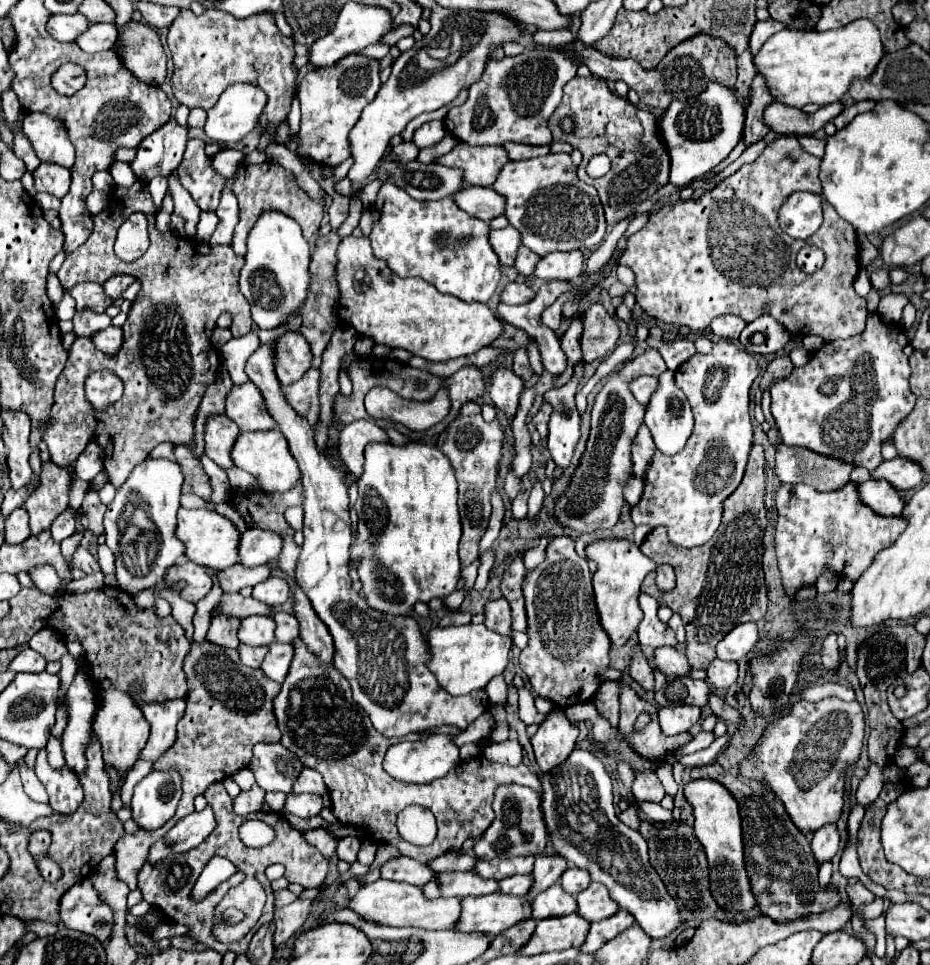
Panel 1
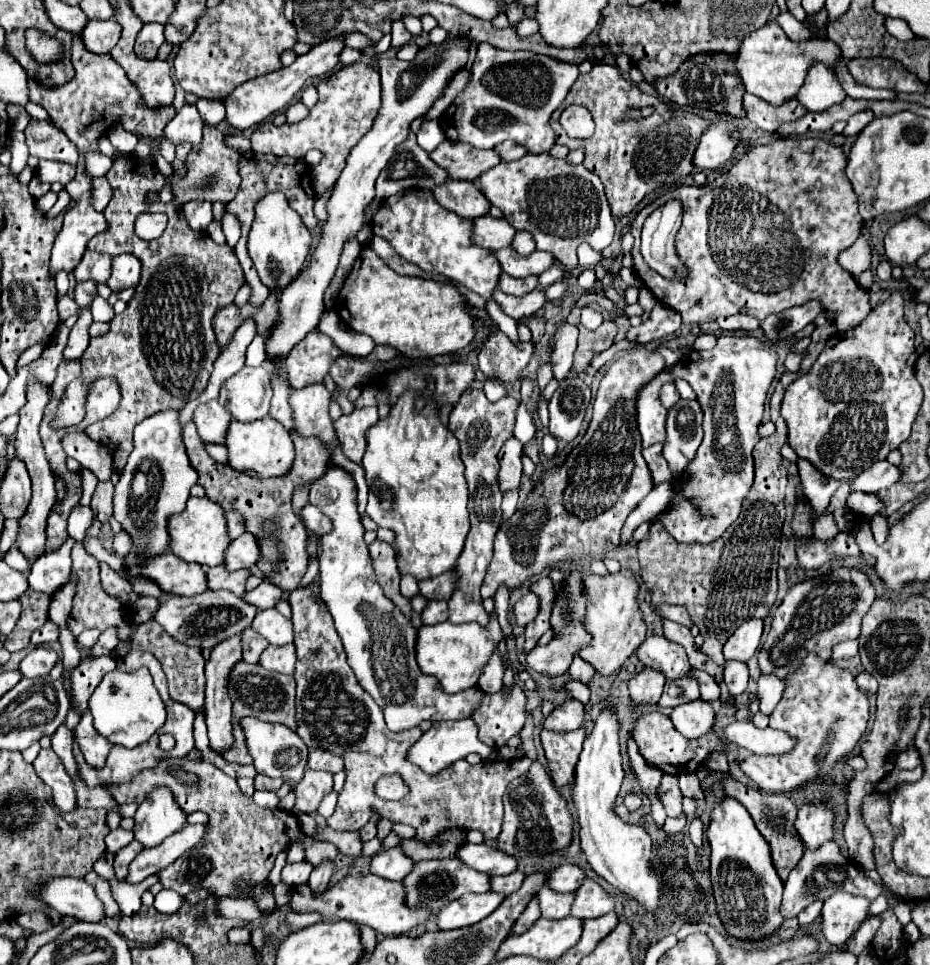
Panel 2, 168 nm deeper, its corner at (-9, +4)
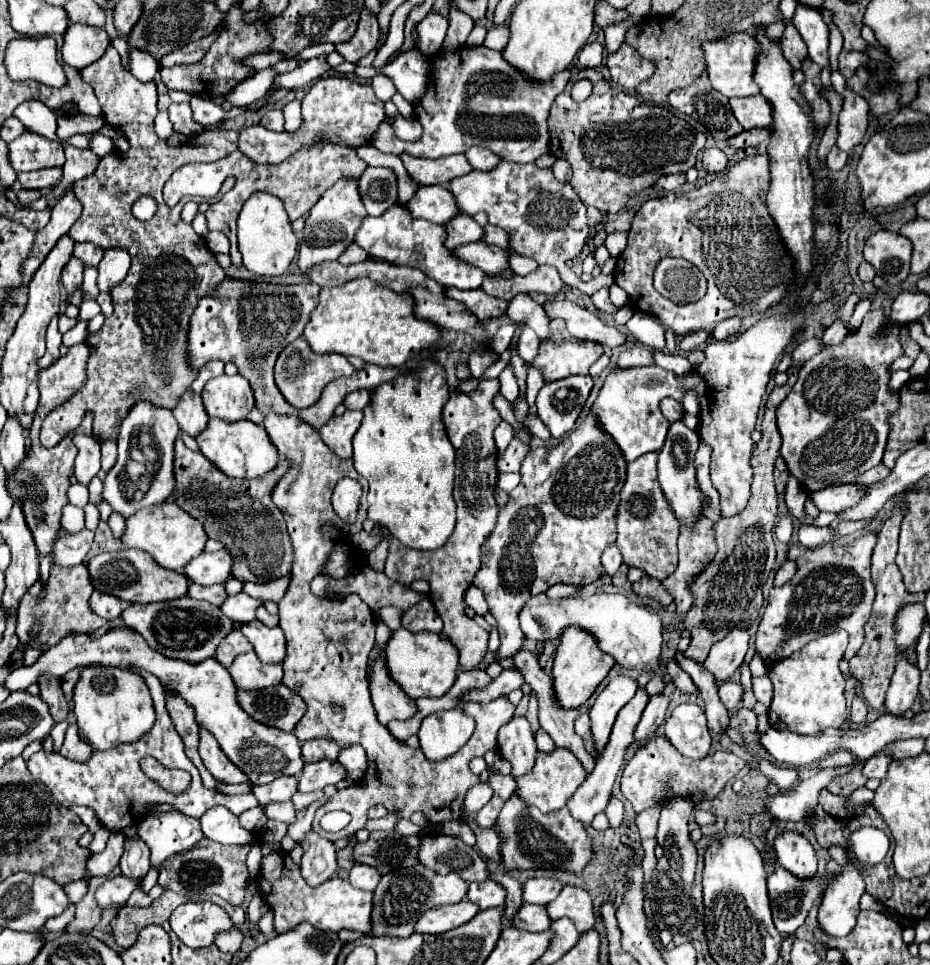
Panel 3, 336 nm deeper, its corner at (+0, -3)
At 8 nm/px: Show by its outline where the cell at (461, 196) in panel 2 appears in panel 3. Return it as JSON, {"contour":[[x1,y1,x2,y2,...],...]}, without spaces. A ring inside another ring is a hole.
{"contour":[[420,186,406,208,414,218,422,218,434,224,446,224,460,214,454,194,442,186]]}

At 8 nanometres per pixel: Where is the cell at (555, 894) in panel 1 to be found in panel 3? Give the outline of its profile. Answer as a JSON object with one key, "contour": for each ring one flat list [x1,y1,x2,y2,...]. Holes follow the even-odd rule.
{"contour":[[522,904,518,914,512,920,512,926,528,932,544,932,552,924,550,916,546,914,546,906,538,904]]}

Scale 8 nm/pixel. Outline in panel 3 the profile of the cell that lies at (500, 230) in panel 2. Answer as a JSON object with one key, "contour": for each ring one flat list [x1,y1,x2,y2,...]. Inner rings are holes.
{"contour":[[458,214,458,218,452,218,446,224,448,238,446,238,446,248,454,250,470,242,480,242,484,236,484,228,468,214]]}

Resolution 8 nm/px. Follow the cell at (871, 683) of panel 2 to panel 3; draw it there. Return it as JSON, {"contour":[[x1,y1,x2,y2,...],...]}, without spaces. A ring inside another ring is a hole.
{"contour":[[856,696,856,698,852,700,852,708,850,708,850,720,852,720,852,722,856,722,856,724,862,724,862,722,864,722,864,718,866,718,866,712,868,712,866,702,864,702,860,696]]}

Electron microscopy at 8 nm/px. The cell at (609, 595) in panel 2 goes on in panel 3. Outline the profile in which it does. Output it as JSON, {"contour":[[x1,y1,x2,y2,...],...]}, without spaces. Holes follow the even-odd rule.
{"contour":[[568,626,562,634,556,658,554,658,554,690,556,698,564,708,578,708,582,706,598,688,598,684,608,676,610,668,614,666,614,658,600,650,598,640,580,626]]}

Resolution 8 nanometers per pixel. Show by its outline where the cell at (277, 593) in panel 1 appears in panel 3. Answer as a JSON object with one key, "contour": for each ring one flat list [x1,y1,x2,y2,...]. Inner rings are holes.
{"contour":[[240,592,236,596,228,596,228,600,222,604,222,612,234,620,236,624,244,624,256,618,256,610,262,606,262,600,256,600,248,596,246,592]]}

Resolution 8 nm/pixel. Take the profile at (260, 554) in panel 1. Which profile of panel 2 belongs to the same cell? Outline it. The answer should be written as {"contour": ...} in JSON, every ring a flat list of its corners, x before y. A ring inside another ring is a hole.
{"contour":[[243,533,241,537,229,543,227,555,223,555,223,565,227,565,227,569,231,571,239,571,255,565,257,559,259,559,259,547,255,537]]}

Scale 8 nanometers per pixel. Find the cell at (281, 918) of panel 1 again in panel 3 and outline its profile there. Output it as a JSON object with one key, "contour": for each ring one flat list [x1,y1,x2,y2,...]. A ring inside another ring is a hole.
{"contour":[[310,832,302,842,302,878,308,886,320,886,336,874,336,850,326,838]]}

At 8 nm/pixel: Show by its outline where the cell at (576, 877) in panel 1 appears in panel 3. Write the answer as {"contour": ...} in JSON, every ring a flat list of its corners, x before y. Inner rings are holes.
{"contour":[[530,878,524,884,524,902,528,904,550,904,562,892,564,882,554,878]]}

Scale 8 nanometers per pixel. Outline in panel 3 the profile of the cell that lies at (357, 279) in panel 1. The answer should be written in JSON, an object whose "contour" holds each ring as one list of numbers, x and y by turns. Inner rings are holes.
{"contour":[[354,278,338,288,322,288,320,304,310,316,304,338,318,354,336,352,344,356,358,356,376,366,402,366,422,350,436,346,440,342,440,330,434,326,434,322,414,318,414,298,410,298,410,294,394,294,394,290,380,286,370,278]]}

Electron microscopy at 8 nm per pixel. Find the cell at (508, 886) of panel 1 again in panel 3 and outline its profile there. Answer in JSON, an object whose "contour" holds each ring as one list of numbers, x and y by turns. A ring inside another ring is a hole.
{"contour":[[494,880,472,882,468,888,468,898,472,902,478,902,478,906,482,906,482,910,486,910,486,908,502,906,506,900,506,890]]}

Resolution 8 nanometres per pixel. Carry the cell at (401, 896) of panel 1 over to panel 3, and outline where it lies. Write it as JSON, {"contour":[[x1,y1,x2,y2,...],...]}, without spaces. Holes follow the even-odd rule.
{"contour":[[274,852,262,858,262,868,258,874,260,894,266,904,274,910,274,926,278,932,294,930,302,922,310,922,322,930,358,930,362,934,370,934,372,930,372,892,354,888,348,880,330,878,318,888,310,888,300,876,300,868,290,860,286,852]]}

